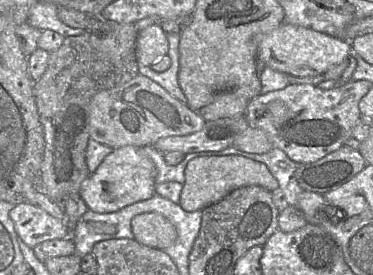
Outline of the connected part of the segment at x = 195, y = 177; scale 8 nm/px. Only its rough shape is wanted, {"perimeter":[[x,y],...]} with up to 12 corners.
{"perimeter":[[241,155],[199,156],[186,165],[179,205],[203,210],[277,179]]}

